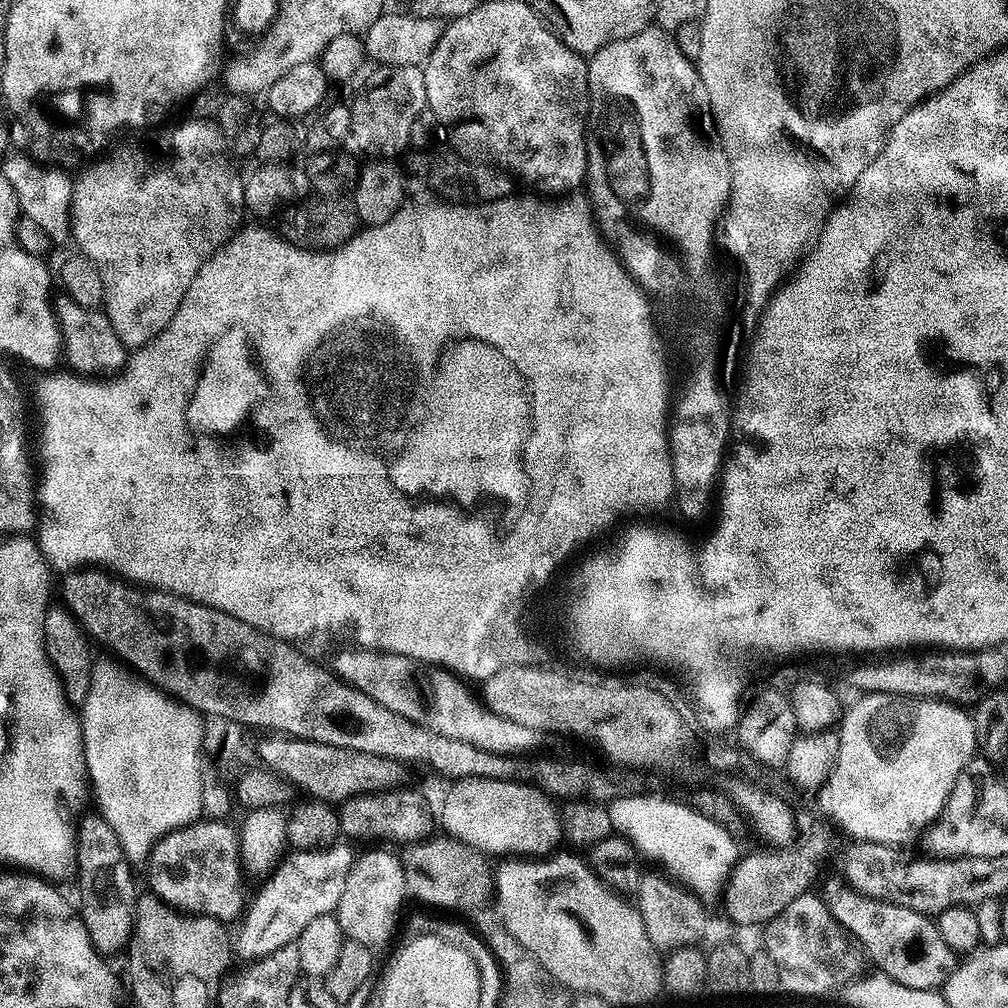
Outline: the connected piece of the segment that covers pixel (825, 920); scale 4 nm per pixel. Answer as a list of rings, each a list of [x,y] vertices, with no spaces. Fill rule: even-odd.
[[[805,894],[794,898],[778,918],[763,925],[763,951],[774,958],[778,966],[781,989],[796,996],[824,996],[843,989],[861,975],[862,952],[851,936],[830,914],[819,895]]]

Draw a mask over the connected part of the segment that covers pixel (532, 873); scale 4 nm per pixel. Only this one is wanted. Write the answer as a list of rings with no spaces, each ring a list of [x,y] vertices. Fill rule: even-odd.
[[[553,851],[551,854],[539,858],[504,858],[494,868],[494,904],[496,900],[495,915],[504,929],[514,936],[526,948],[529,955],[533,956],[546,969],[562,987],[576,992],[589,992],[592,996],[601,996],[608,1004],[644,1004],[656,995],[661,995],[664,983],[664,970],[662,956],[657,948],[650,942],[650,934],[646,934],[646,926],[642,926],[640,910],[631,899],[625,898],[612,885],[608,884],[596,872],[587,859],[575,856],[572,852]]]

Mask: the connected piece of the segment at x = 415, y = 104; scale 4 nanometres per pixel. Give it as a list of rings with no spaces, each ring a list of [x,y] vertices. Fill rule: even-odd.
[[[402,66],[391,69],[381,84],[368,88],[352,109],[352,134],[350,144],[357,153],[365,152],[368,158],[396,158],[409,151],[410,130],[414,130],[414,122],[428,107],[426,98],[426,78],[423,67]]]

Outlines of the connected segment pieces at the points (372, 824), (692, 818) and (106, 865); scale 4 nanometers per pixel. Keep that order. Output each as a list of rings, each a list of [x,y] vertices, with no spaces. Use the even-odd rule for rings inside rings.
[[[399,786],[385,788],[380,792],[363,792],[358,796],[351,796],[339,805],[338,811],[341,833],[352,842],[378,840],[382,836],[388,840],[415,842],[425,839],[434,828],[433,813],[432,816],[428,813],[423,798],[418,793]]]
[[[649,794],[611,801],[607,809],[612,832],[627,836],[645,857],[661,860],[665,864],[663,867],[697,896],[719,897],[737,855],[736,844],[732,841],[733,833],[716,820],[698,814],[679,799],[667,800],[660,795]]]
[[[99,814],[81,815],[75,829],[74,857],[76,868],[80,871],[78,906],[88,937],[100,954],[107,954],[115,948],[123,949],[132,937],[132,922],[138,899],[136,880],[132,877],[133,865],[128,863],[126,854],[122,854],[122,842],[118,842],[118,834],[110,830],[110,822],[106,822],[106,818]]]

